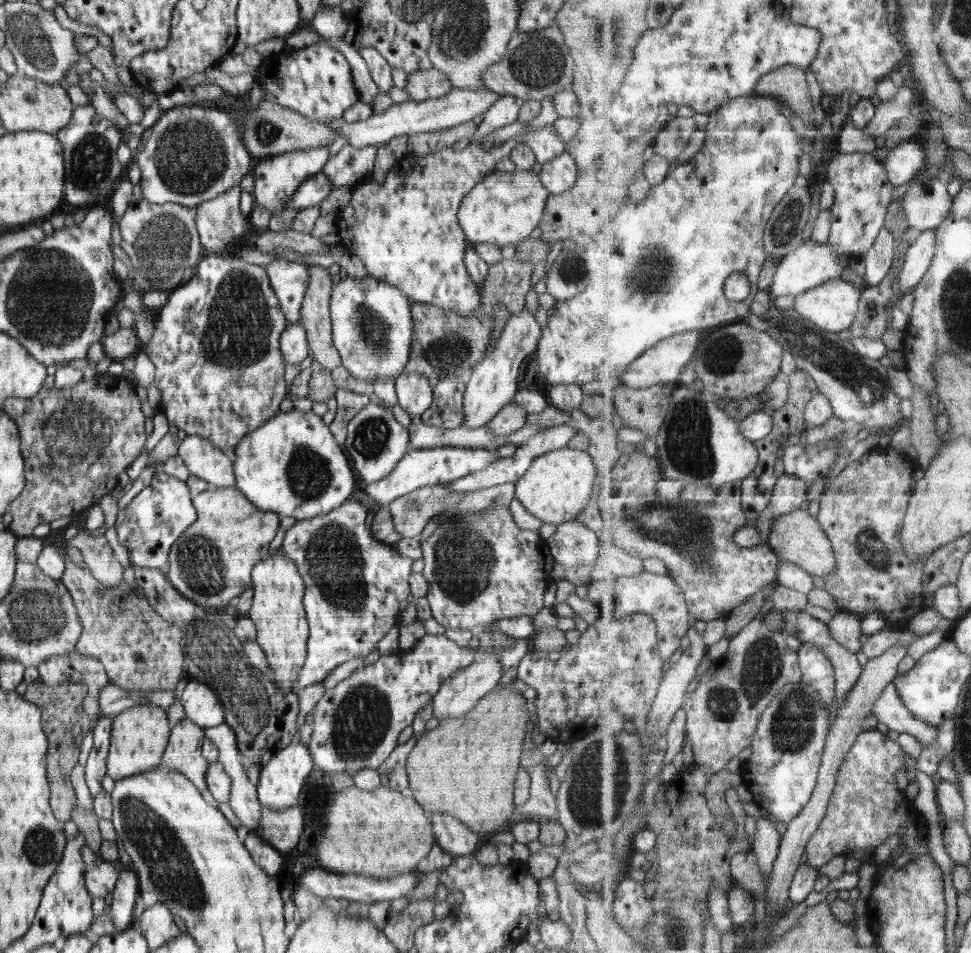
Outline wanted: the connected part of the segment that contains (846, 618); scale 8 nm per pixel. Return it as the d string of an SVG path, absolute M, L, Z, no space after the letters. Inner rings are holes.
M844 610L837 614L831 623L833 636L838 642L850 647L855 654L863 652L866 646L866 635L862 628L864 615Z

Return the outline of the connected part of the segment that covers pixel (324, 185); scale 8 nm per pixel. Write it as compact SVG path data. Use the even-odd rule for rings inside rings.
M321 171L319 174L313 175L305 182L302 182L298 189L293 192L286 206L288 208L304 209L320 205L322 200L326 199L333 189L330 180Z

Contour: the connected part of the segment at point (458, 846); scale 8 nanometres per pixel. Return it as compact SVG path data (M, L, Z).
M434 816L433 833L436 842L454 857L471 856L480 846L477 833L472 832L466 824L450 816Z

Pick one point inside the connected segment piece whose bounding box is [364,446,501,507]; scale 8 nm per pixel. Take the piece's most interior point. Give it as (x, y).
(418, 467)

